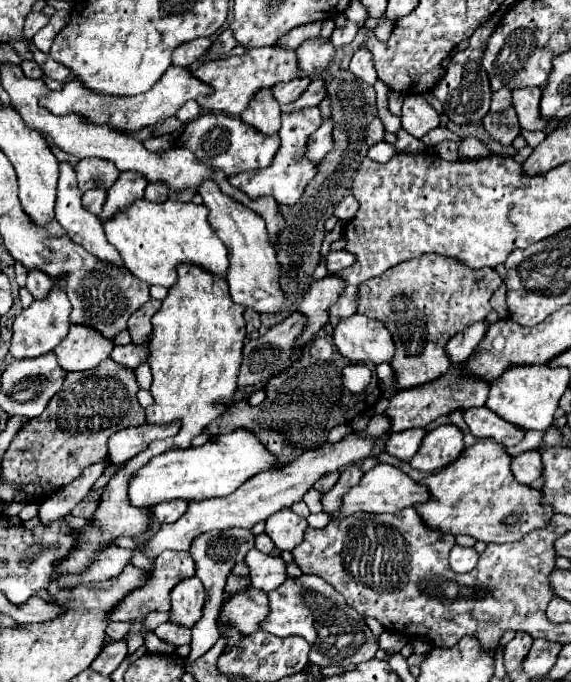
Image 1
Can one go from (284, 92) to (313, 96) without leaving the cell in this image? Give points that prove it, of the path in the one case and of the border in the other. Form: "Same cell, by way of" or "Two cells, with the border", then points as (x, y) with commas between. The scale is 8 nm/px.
Two cells, with the border (281, 106), (289, 103), (294, 103), (297, 99), (299, 99), (299, 97), (307, 90), (307, 87), (309, 87), (312, 81)

